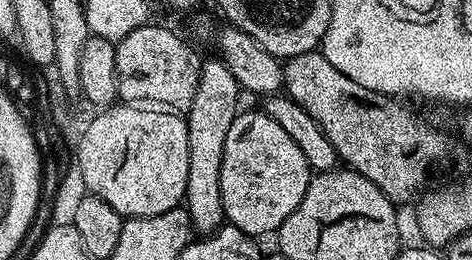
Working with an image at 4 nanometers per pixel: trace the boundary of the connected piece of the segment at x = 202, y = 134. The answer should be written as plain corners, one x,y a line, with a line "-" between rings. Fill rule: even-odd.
220,58
202,59
199,86
185,116
187,126
187,190
183,206
189,211
189,217
198,233
216,232
225,220
223,198
221,197
221,171
223,170
223,146
227,146
227,134
231,122
239,114
237,99
243,96
235,74

